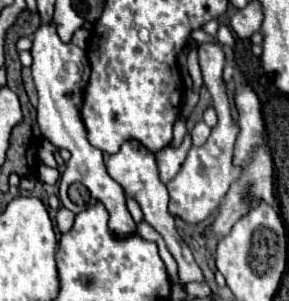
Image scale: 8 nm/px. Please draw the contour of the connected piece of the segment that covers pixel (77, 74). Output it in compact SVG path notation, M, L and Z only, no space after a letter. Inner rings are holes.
M42 22L34 34L32 34L32 76L34 76L34 84L38 90L38 124L40 124L40 132L46 140L50 140L52 144L56 144L58 148L66 148L70 150L70 160L66 164L66 170L58 182L60 186L60 200L64 204L64 208L68 208L74 214L81 212L81 207L70 202L68 198L68 186L74 182L82 182L88 190L90 190L91 201L102 202L110 214L108 220L108 228L116 238L128 238L136 232L136 224L126 208L126 194L122 190L122 186L118 182L114 182L110 178L110 174L106 172L104 160L102 160L102 152L98 148L94 148L84 132L84 124L80 120L78 114L78 102L80 102L80 94L84 90L84 70L86 70L86 50L78 48L76 44L68 42L64 44L52 22Z

